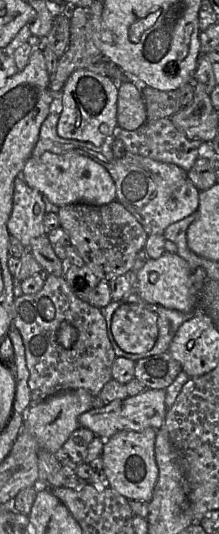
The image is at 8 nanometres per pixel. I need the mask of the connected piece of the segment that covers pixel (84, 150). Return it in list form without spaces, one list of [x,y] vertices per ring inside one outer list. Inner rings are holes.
[[[60,100],[60,105],[55,105],[55,111],[50,112],[41,125],[39,137],[38,137],[37,143],[33,149],[33,152],[32,152],[33,157],[39,157],[44,152],[52,152],[54,154],[75,153],[75,154],[81,154],[81,155],[88,156],[88,157],[92,158],[93,160],[97,161],[98,163],[100,163],[102,166],[104,166],[107,169],[107,171],[109,172],[109,174],[111,175],[112,179],[115,182],[116,200],[119,201],[128,211],[130,211],[134,215],[134,217],[143,226],[143,228],[145,229],[145,231],[147,232],[148,235],[149,234],[162,234],[163,235],[163,232],[167,226],[169,226],[173,222],[179,221],[179,220],[181,220],[181,219],[183,219],[183,218],[185,218],[185,217],[189,216],[190,214],[197,211],[199,190],[194,186],[194,184],[189,179],[189,177],[187,175],[187,171],[185,171],[184,169],[182,169],[179,166],[172,164],[172,163],[159,162],[159,161],[156,161],[156,160],[153,160],[153,159],[150,159],[150,158],[147,158],[147,157],[144,157],[141,155],[129,153],[129,152],[126,152],[125,155],[121,158],[116,158],[113,154],[113,151],[112,151],[112,137],[111,136],[108,136],[104,140],[103,144],[100,146],[95,146],[94,144],[92,144],[90,142],[83,142],[83,141],[79,141],[79,140],[62,138],[57,134],[57,124],[59,121],[60,113],[61,113],[61,100]]]

